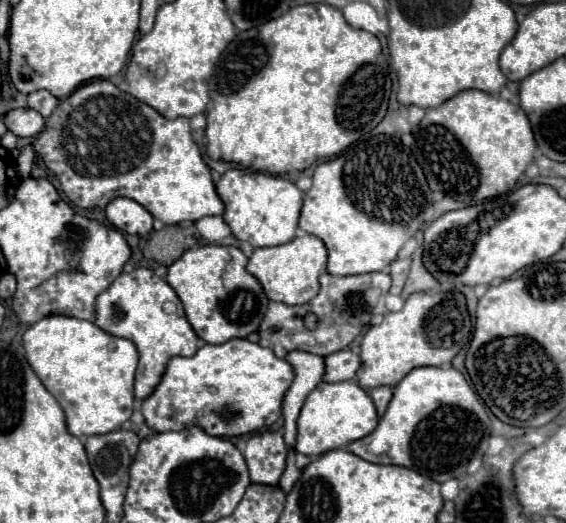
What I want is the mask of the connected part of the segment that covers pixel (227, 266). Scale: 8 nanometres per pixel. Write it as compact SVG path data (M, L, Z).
M201 245L185 251L169 267L167 283L179 295L191 327L203 341L219 345L235 337L247 337L259 329L269 299L261 283L247 273L245 265L247 257L239 247Z

